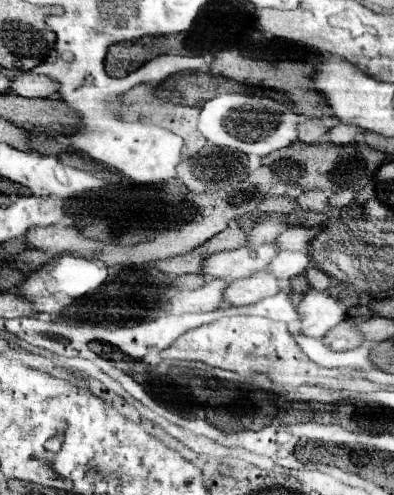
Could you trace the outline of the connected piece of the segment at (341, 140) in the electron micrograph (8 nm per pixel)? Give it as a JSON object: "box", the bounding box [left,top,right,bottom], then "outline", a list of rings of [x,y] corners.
{"box":[328,123,364,145],"outline":[[[340,123],[336,127],[332,127],[332,131],[328,133],[328,141],[336,143],[336,145],[348,145],[348,143],[358,143],[362,139],[364,129],[358,129],[356,125],[346,125]]]}

